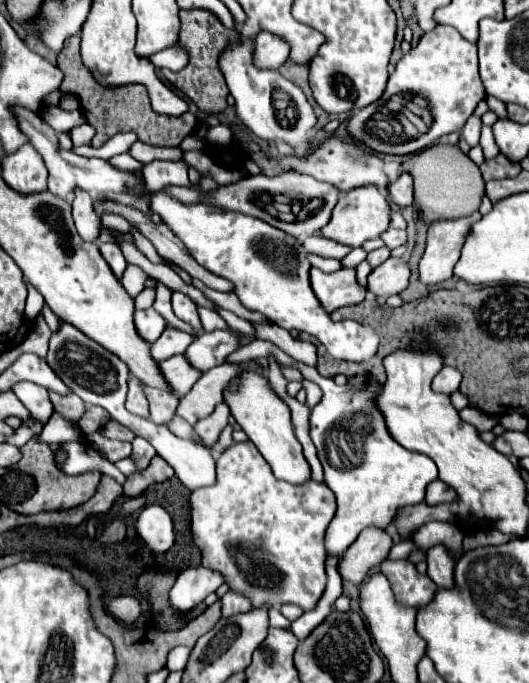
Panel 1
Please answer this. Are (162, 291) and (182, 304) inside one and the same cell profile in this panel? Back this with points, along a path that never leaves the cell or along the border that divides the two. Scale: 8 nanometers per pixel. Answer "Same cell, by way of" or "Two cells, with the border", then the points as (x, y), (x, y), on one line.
Two cells, with the border (173, 293), (171, 305), (176, 316), (189, 322), (189, 325), (192, 325), (194, 330), (200, 332)

